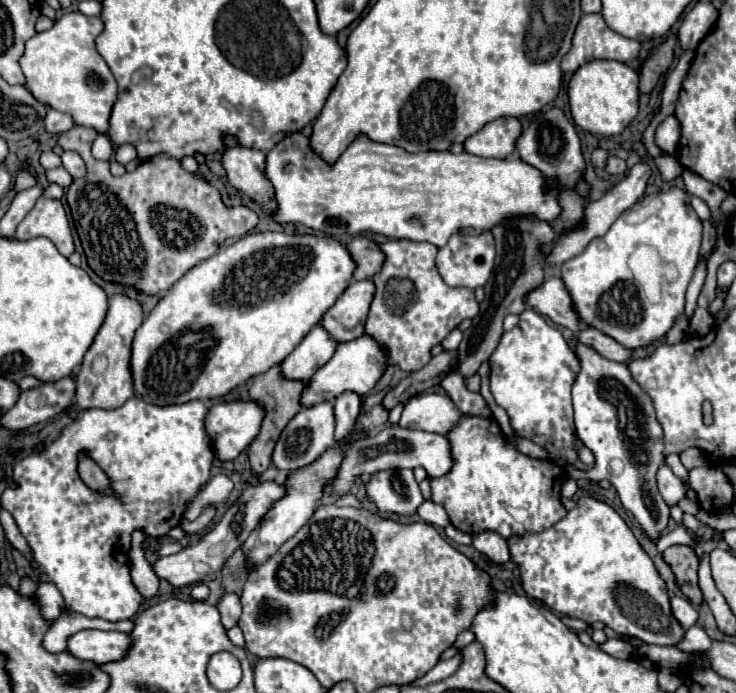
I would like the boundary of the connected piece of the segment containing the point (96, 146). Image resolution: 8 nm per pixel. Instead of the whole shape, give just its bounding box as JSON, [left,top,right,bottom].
[93,135,115,161]

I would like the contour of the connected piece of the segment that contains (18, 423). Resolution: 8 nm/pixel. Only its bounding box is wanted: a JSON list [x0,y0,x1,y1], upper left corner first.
[1,377,75,429]

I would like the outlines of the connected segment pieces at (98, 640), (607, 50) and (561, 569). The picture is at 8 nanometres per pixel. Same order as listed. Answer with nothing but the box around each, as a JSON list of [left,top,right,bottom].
[[67,631,131,665],[561,13,639,73],[507,497,685,645]]

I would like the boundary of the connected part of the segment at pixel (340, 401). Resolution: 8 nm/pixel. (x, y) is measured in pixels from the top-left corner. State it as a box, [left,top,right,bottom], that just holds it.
[335,391,361,441]

